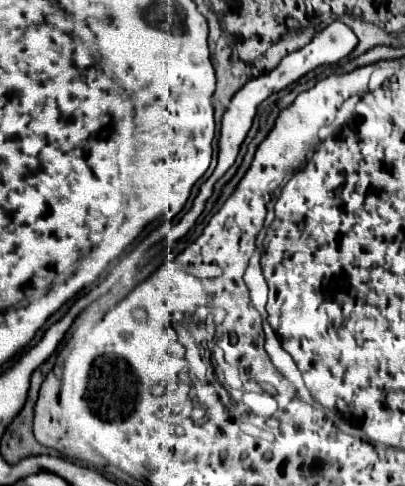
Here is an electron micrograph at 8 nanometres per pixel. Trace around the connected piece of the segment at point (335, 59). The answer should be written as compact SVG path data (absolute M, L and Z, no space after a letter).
M332 22L332 24L326 26L322 32L318 32L308 46L304 46L304 48L298 50L298 52L288 54L288 56L280 62L278 68L274 68L272 72L262 74L262 76L250 80L240 92L236 92L236 96L230 100L228 110L226 110L226 114L224 114L224 118L222 118L218 166L216 166L214 174L212 174L204 184L216 184L216 182L224 176L224 172L234 164L234 160L236 160L236 156L238 156L238 152L240 152L240 146L242 146L242 142L244 142L244 138L246 138L246 134L248 134L248 130L250 130L250 126L252 126L252 118L254 118L256 106L258 106L260 102L264 102L268 96L272 96L272 94L288 88L292 82L296 82L298 78L302 78L304 74L308 74L310 70L314 70L314 68L318 68L318 66L338 64L342 58L346 58L346 56L356 48L356 44L358 44L358 38L356 38L356 34L354 34L346 24L342 24L342 22Z

